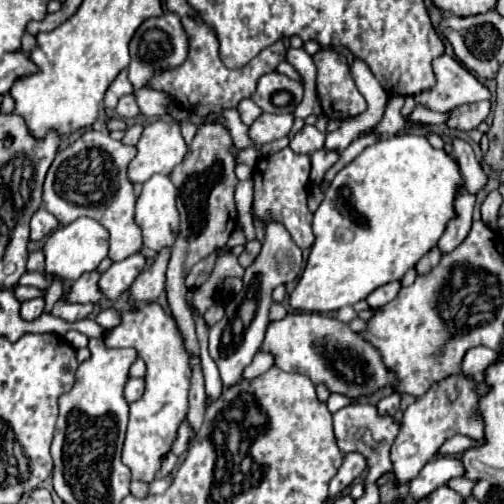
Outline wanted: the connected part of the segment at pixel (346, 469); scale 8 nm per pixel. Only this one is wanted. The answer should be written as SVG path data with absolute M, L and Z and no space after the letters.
M351 452L345 456L343 466L339 468L339 472L335 474L335 478L329 482L329 500L337 498L339 494L343 494L345 488L351 486L351 482L365 470L365 458L359 452Z

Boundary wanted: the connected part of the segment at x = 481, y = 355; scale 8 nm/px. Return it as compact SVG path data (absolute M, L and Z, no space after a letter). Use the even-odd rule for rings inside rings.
M479 346L471 348L467 352L467 356L463 358L463 370L465 370L465 374L469 374L477 382L481 382L483 380L483 370L495 360L495 356L497 356L497 352L491 350L491 348L479 348Z

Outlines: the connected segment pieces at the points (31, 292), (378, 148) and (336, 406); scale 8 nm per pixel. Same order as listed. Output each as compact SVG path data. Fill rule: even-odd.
M15 286L15 298L19 302L25 302L25 300L31 300L31 298L37 298L37 296L43 296L43 292L39 292L37 288L29 288L29 286Z
M397 134L383 138L365 148L351 164L337 172L325 198L313 216L315 244L305 266L305 272L291 292L291 308L305 312L335 312L347 304L355 304L375 288L401 280L409 268L415 268L421 256L437 246L447 224L457 216L455 196L461 192L461 172L455 158L445 150L433 148L423 134Z
M331 394L329 400L327 400L327 408L331 414L335 414L337 410L341 410L343 406L347 406L351 400L347 396L341 396L341 394Z

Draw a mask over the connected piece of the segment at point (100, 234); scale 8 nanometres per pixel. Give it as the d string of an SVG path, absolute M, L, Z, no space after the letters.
M79 218L79 220L71 222L69 226L57 228L49 236L49 240L43 248L43 252L45 252L45 272L57 274L61 280L73 282L81 274L93 272L99 266L99 262L107 256L107 250L109 250L109 232L99 222L95 222L91 218Z

